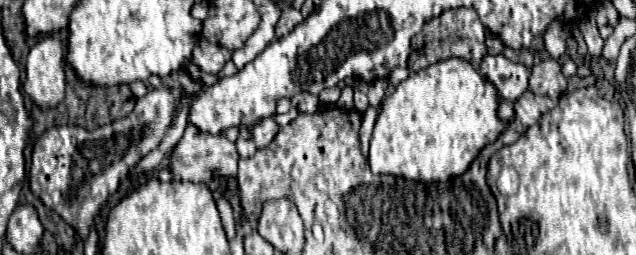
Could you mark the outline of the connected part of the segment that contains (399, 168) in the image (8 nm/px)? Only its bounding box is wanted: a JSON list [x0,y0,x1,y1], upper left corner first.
[370,58,506,182]

